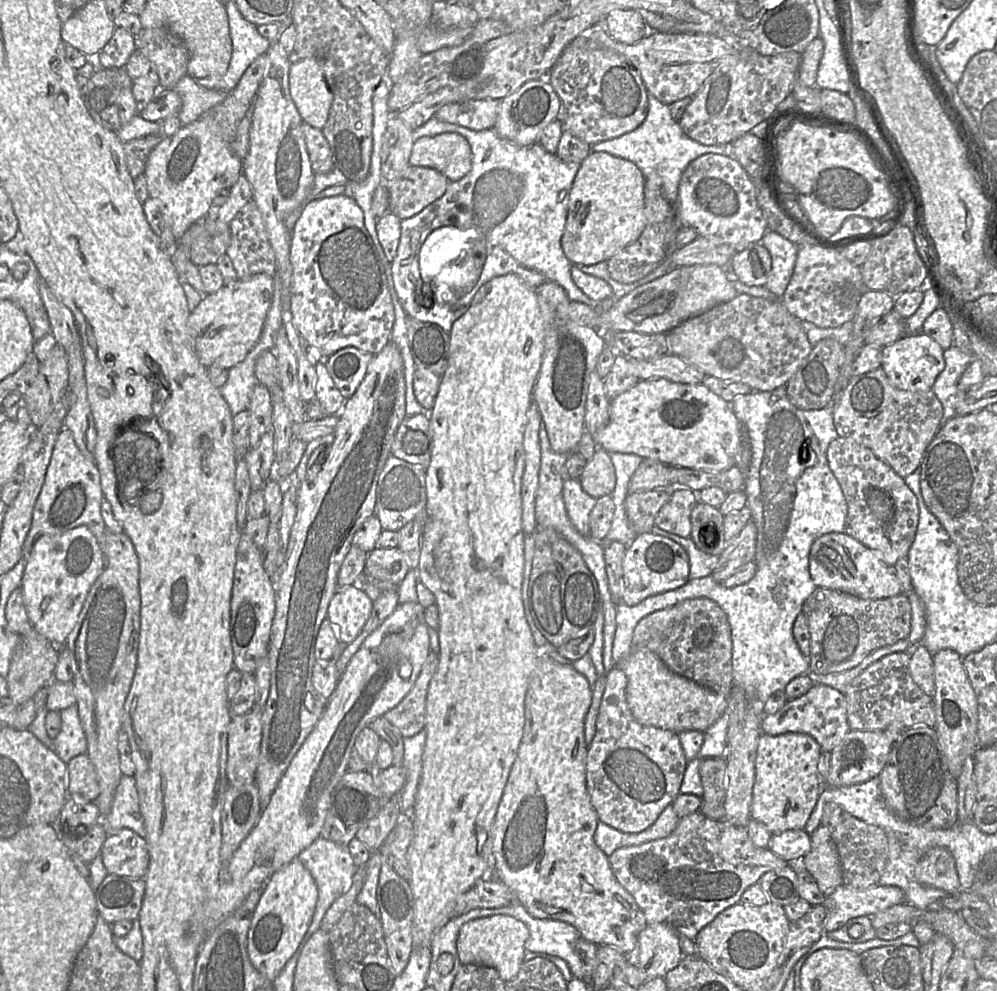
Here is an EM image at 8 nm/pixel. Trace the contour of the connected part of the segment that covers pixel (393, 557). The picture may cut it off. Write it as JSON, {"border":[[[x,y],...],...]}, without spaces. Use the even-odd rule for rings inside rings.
{"border":[[[376,547],[367,555],[364,573],[372,578],[399,585],[409,570],[406,555],[398,547]]]}

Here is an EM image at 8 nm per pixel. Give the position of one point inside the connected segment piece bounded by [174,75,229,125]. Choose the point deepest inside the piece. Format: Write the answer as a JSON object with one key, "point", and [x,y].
{"point":[196,100]}

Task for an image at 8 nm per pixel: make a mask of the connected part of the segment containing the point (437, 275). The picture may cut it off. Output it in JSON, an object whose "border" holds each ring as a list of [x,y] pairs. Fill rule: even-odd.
{"border":[[[436,117],[430,118],[424,124],[414,129],[412,132],[412,139],[415,142],[421,137],[436,136],[441,133],[448,132],[458,133],[468,141],[471,148],[471,169],[460,180],[448,182],[445,193],[439,199],[426,206],[416,215],[401,220],[400,240],[396,256],[391,262],[391,273],[395,292],[405,313],[418,321],[437,324],[449,333],[452,329],[453,323],[468,310],[475,294],[482,285],[497,276],[503,276],[510,273],[517,275],[531,288],[537,288],[539,285],[547,281],[557,283],[565,290],[570,301],[584,303],[592,308],[597,305],[597,301],[590,299],[574,283],[571,277],[571,267],[574,264],[572,264],[572,262],[566,257],[561,245],[561,239],[567,221],[569,193],[581,163],[565,162],[556,154],[547,152],[539,142],[529,146],[521,146],[500,137],[494,129],[474,131],[458,124],[442,122]]]}

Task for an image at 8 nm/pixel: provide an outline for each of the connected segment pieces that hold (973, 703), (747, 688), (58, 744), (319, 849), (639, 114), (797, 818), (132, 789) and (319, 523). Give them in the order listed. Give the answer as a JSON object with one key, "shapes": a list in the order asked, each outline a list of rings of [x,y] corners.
{"shapes":[[[[949,649],[933,654],[935,691],[933,705],[936,722],[934,729],[944,752],[948,770],[957,780],[965,760],[973,757],[977,746],[978,702],[963,665],[963,657]]],[[[781,386],[770,392],[752,391],[737,395],[731,401],[731,408],[739,424],[746,429],[752,450],[751,463],[745,476],[744,492],[747,496],[746,508],[749,519],[757,528],[756,549],[753,561],[756,573],[747,583],[725,588],[716,582],[711,574],[718,563],[718,556],[700,551],[690,537],[683,538],[653,526],[651,532],[673,540],[687,553],[689,558],[689,580],[683,586],[661,594],[650,596],[635,606],[613,602],[604,562],[604,546],[590,536],[580,534],[571,523],[563,500],[561,470],[570,453],[556,453],[551,448],[545,424],[541,419],[539,429],[540,470],[535,497],[535,518],[537,527],[550,527],[558,532],[581,554],[588,569],[594,575],[604,612],[603,627],[603,665],[606,671],[621,663],[632,652],[632,637],[637,623],[645,616],[678,605],[686,600],[707,598],[716,602],[726,613],[731,628],[732,640],[732,685],[741,687],[747,702],[757,699],[765,704],[770,695],[784,690],[795,677],[809,673],[809,658],[802,655],[794,639],[792,628],[805,600],[817,588],[809,572],[809,554],[812,543],[827,533],[845,532],[848,506],[841,486],[829,468],[827,449],[832,441],[839,437],[833,420],[833,408],[826,406],[819,410],[800,410],[788,399],[786,387]]],[[[76,704],[62,710],[60,714],[61,730],[53,739],[52,750],[67,764],[72,758],[87,752],[87,740]]],[[[321,836],[302,850],[298,854],[297,859],[309,870],[318,888],[318,900],[315,912],[309,928],[299,944],[301,946],[308,934],[313,934],[320,928],[321,921],[332,903],[348,891],[358,866],[354,863],[346,844],[335,843]]],[[[587,33],[578,36],[565,47],[546,79],[561,100],[558,120],[562,124],[562,130],[590,146],[637,129],[647,117],[648,91],[639,70],[625,56],[599,47],[597,43],[590,40]]],[[[762,732],[756,751],[750,818],[764,824],[772,834],[804,829],[823,788],[823,780],[817,769],[820,753],[820,745],[808,734],[787,732],[780,735],[769,735]]],[[[123,775],[121,777],[114,794],[111,810],[102,821],[109,831],[128,828],[145,838],[145,823],[140,810],[134,776]]],[[[389,342],[386,346],[377,354],[374,355],[373,359],[367,367],[365,377],[360,383],[359,387],[355,393],[348,399],[346,399],[341,407],[341,411],[338,413],[339,421],[336,425],[334,435],[335,440],[331,445],[331,452],[328,456],[326,463],[324,464],[322,470],[318,475],[309,479],[306,478],[303,480],[298,487],[298,500],[297,500],[297,512],[294,520],[294,524],[291,528],[288,548],[285,556],[285,560],[282,565],[276,569],[275,573],[272,575],[272,581],[274,584],[274,590],[276,595],[276,610],[275,616],[273,618],[272,628],[270,632],[270,641],[269,641],[269,651],[268,651],[268,660],[270,664],[271,677],[270,677],[270,690],[267,701],[262,711],[262,739],[260,747],[259,761],[257,769],[255,772],[255,784],[258,789],[259,799],[261,807],[267,805],[269,799],[277,787],[283,773],[289,766],[294,755],[301,747],[304,740],[308,737],[311,731],[316,726],[317,722],[321,718],[328,699],[325,699],[320,695],[314,688],[312,684],[312,669],[315,664],[315,645],[318,631],[320,625],[327,618],[328,605],[338,591],[337,585],[337,576],[340,569],[340,566],[346,557],[350,547],[352,546],[352,539],[354,533],[361,527],[364,521],[370,516],[375,514],[375,503],[376,503],[376,487],[377,482],[380,476],[380,473],[388,459],[391,455],[391,446],[395,437],[395,433],[402,423],[406,416],[406,383],[405,383],[405,372],[403,360],[397,346]]]]}

